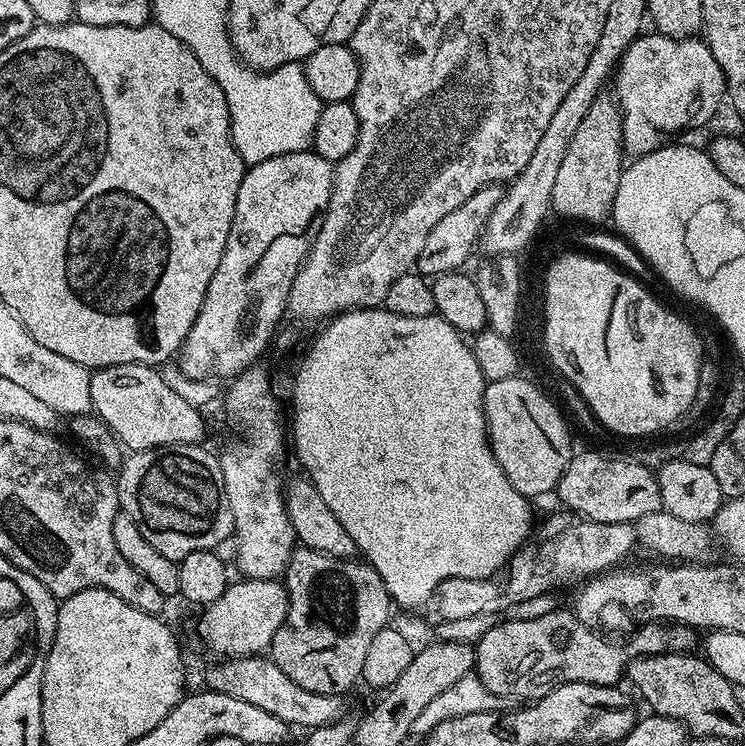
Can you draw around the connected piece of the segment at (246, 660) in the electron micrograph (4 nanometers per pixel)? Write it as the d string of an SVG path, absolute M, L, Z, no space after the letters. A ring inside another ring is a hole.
M267 655L242 656L235 662L220 662L217 668L208 672L207 687L213 692L230 694L230 698L242 698L242 702L251 702L254 706L262 706L262 710L270 710L270 714L282 718L293 729L326 728L336 723L345 715L344 700L330 694L314 694L310 690L302 690L298 682L286 678L283 670Z

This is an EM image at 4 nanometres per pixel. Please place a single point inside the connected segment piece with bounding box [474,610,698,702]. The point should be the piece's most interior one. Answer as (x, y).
(529, 658)

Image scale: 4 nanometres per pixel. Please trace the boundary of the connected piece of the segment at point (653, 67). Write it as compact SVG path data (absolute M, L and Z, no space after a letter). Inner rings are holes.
M641 34L630 47L624 51L618 69L614 74L614 88L618 93L620 113L622 114L623 151L629 157L645 156L661 147L666 138L672 138L675 132L684 132L687 128L700 128L708 124L716 116L716 111L726 100L726 85L722 66L714 62L714 54L710 54L707 44L700 38L676 40L672 36L659 34Z

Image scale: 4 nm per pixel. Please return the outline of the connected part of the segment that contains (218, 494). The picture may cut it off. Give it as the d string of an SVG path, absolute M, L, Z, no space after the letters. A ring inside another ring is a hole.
M171 444L169 448L147 448L125 455L115 482L120 511L130 514L130 518L138 522L138 530L142 530L146 542L150 542L150 546L165 558L178 562L186 558L186 554L194 554L198 550L219 549L219 544L233 535L230 502L226 498L217 453L207 452L200 444Z

